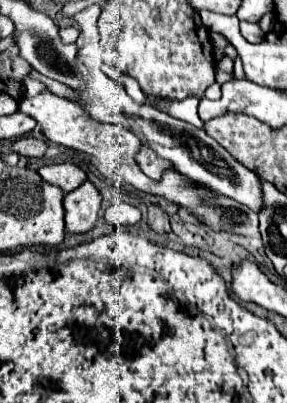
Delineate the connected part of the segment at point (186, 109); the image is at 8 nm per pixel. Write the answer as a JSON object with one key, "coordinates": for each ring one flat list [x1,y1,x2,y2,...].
{"coordinates":[[187,98,187,100,159,100,155,102,155,108,179,118,179,120,187,120,189,124,193,124,193,116,197,116,197,98]]}

